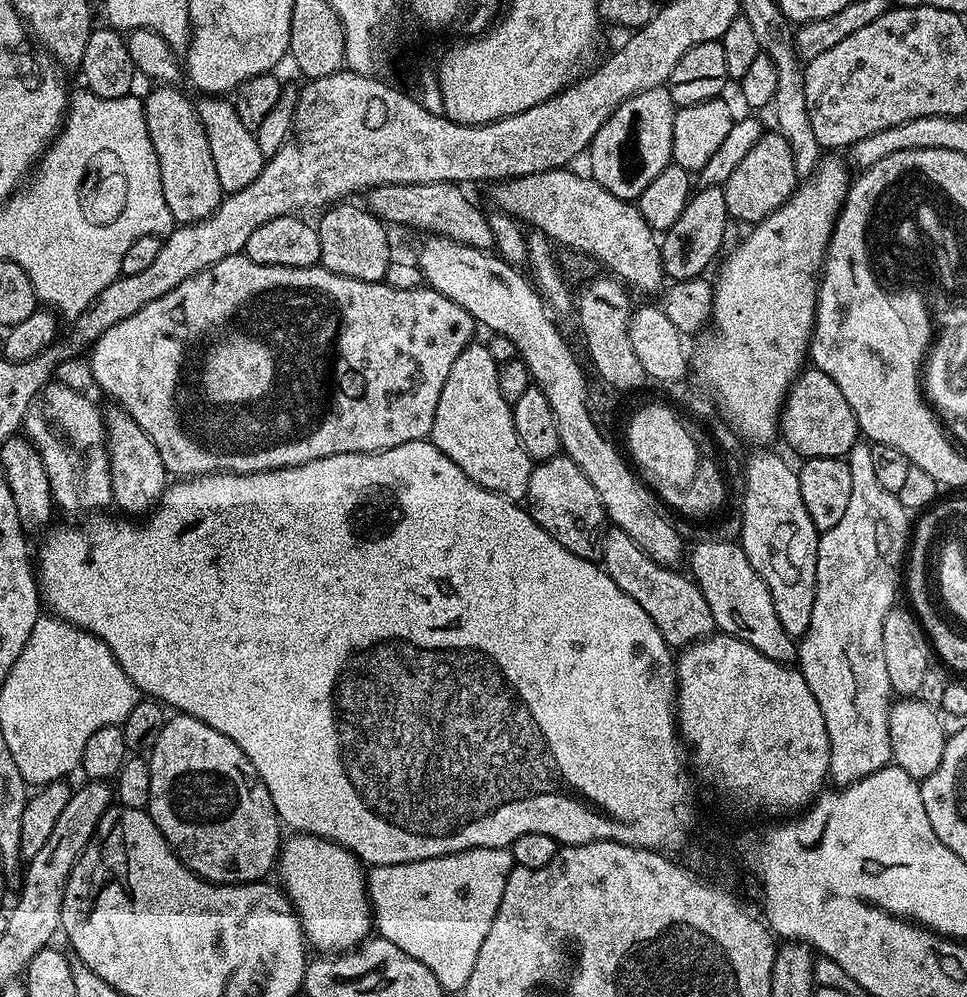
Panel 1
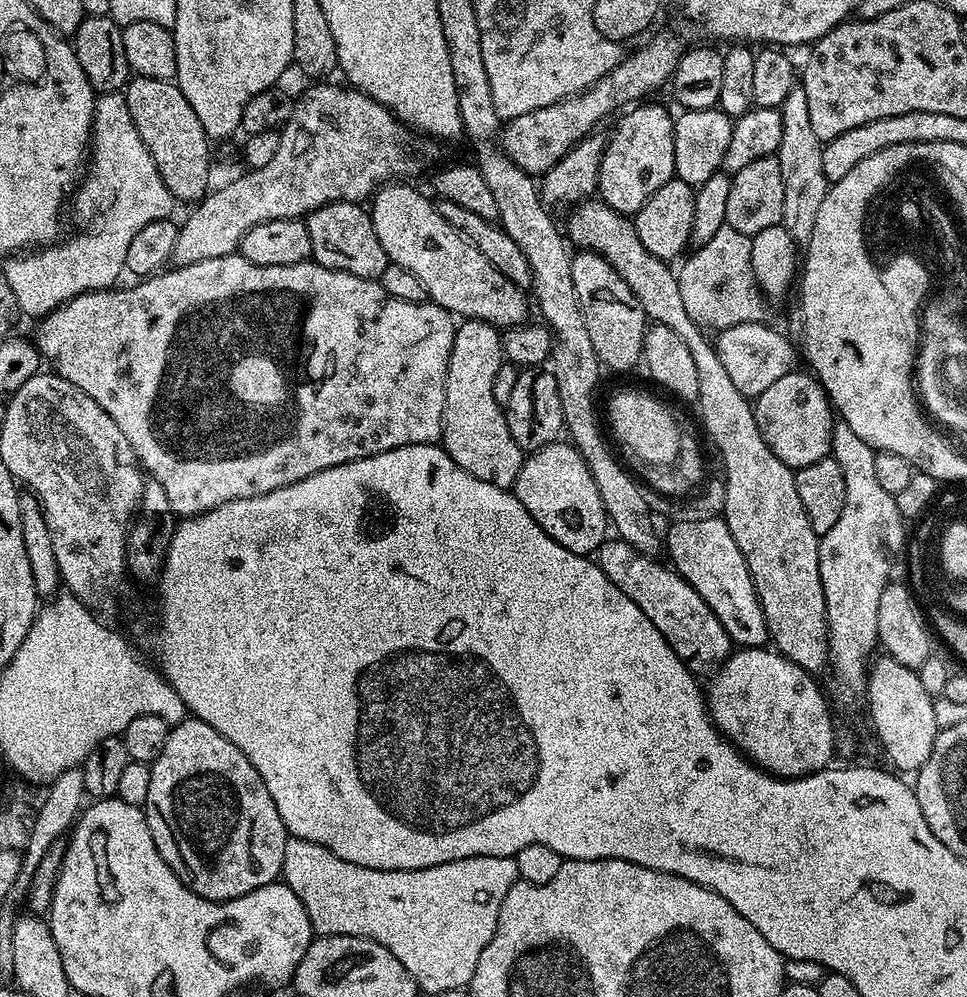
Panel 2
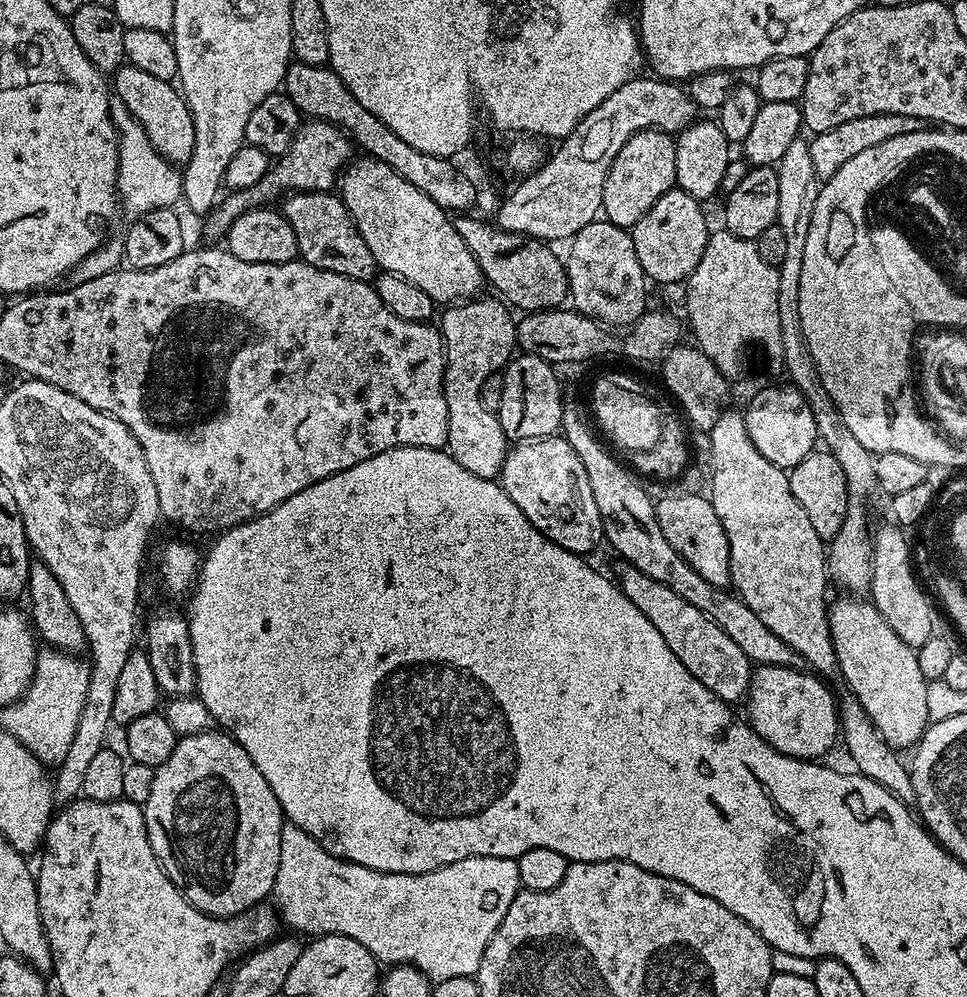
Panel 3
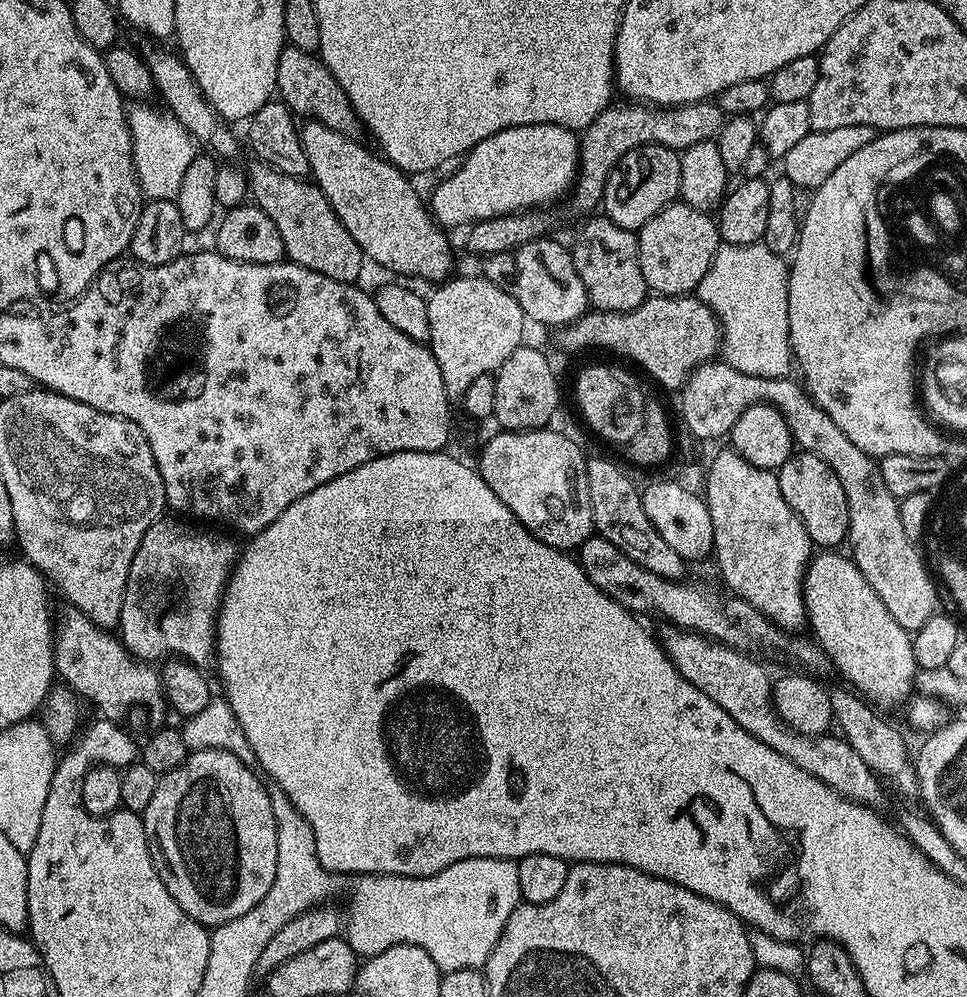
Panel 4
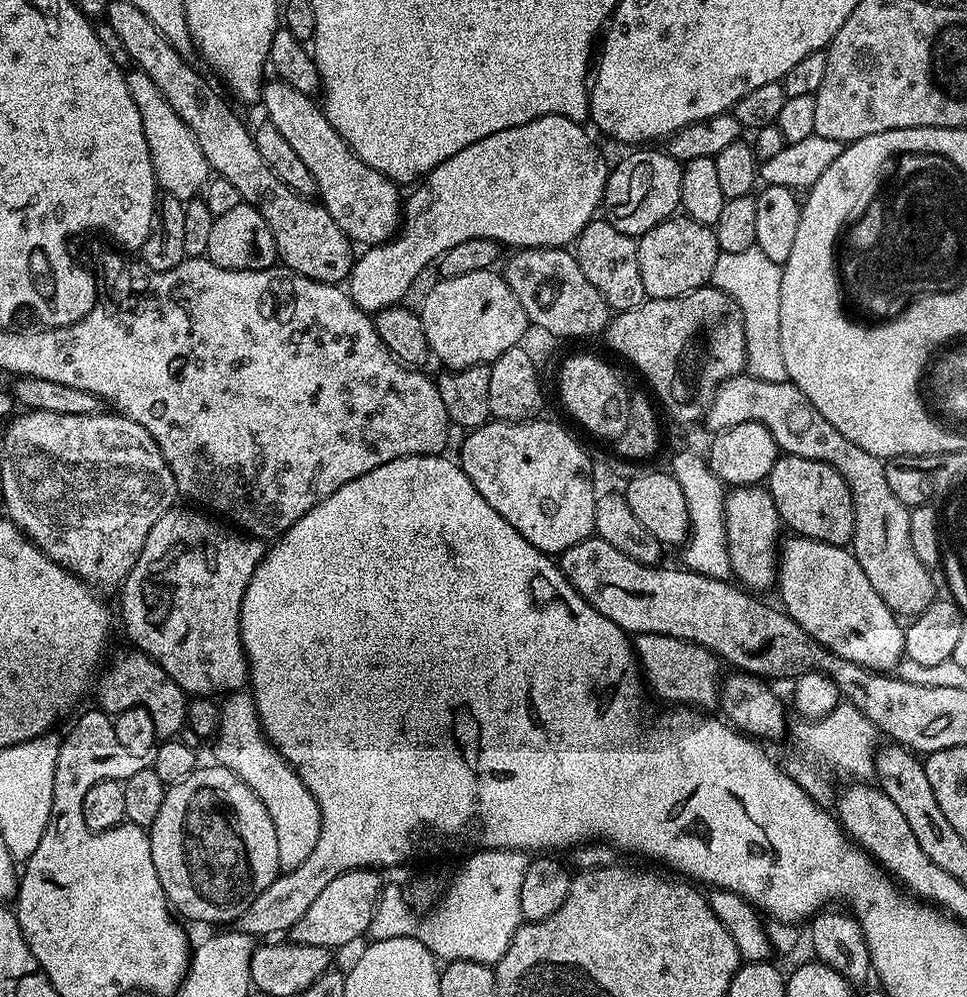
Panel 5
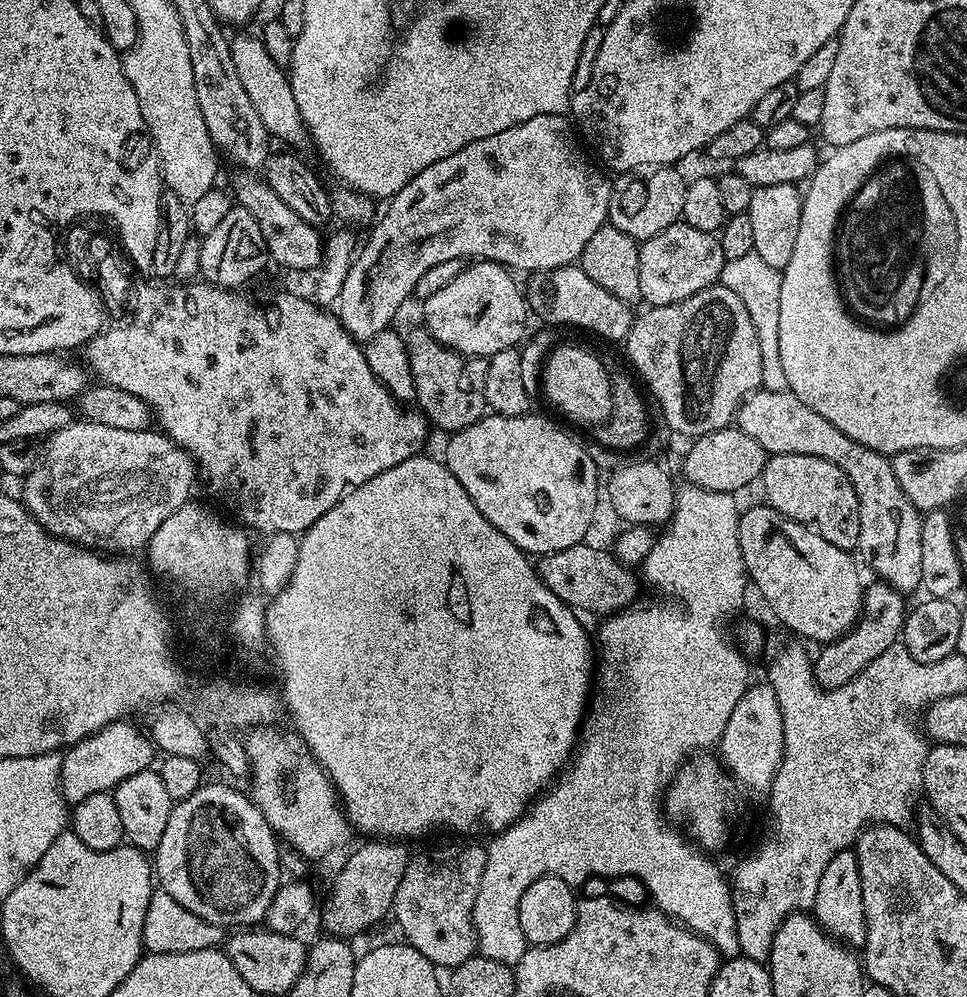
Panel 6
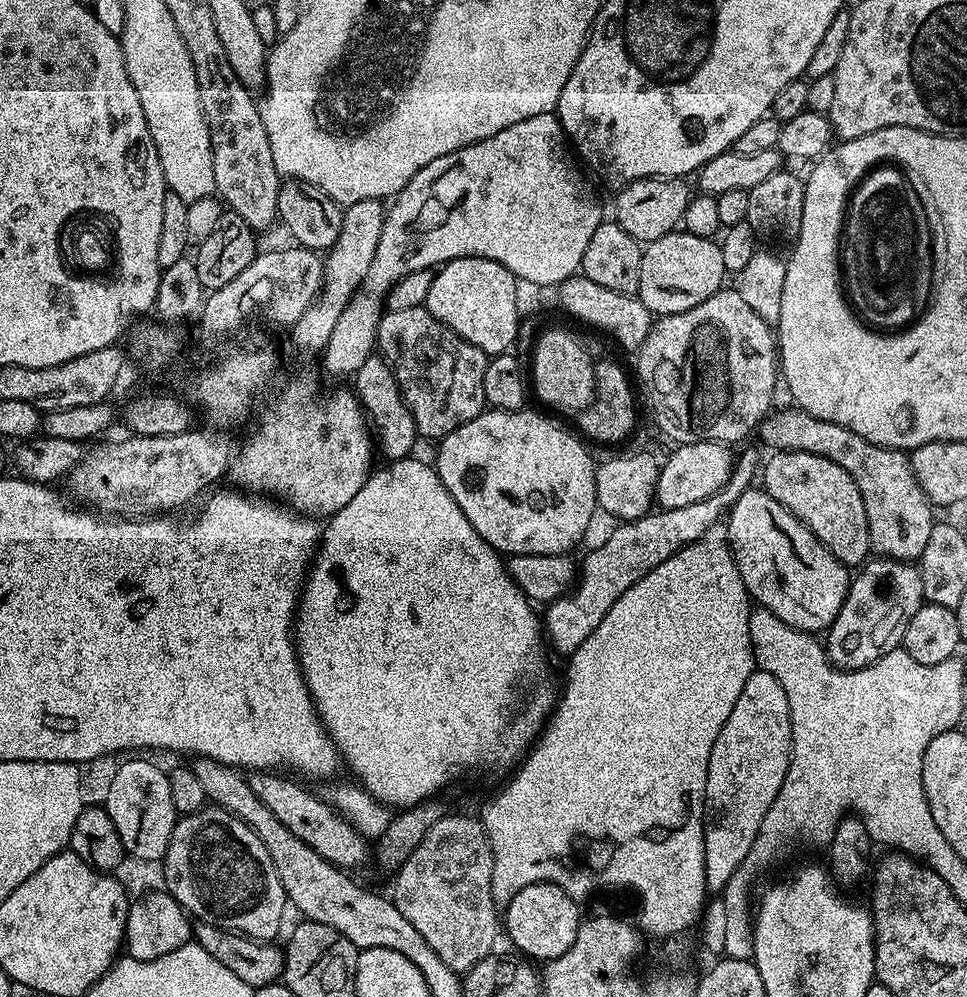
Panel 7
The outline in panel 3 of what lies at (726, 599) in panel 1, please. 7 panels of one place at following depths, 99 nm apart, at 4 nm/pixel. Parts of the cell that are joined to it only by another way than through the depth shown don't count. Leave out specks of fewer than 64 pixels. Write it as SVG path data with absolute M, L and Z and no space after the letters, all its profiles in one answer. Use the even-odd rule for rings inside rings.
M667 494L661 495L655 501L655 505L658 526L662 526L662 534L666 538L666 542L670 542L670 546L674 546L674 550L678 550L682 559L694 570L698 570L698 574L702 574L702 578L706 578L706 582L710 582L715 588L728 588L732 579L730 574L730 546L726 538L726 530L722 530L722 522L718 522L718 514L714 514L711 499L704 494Z

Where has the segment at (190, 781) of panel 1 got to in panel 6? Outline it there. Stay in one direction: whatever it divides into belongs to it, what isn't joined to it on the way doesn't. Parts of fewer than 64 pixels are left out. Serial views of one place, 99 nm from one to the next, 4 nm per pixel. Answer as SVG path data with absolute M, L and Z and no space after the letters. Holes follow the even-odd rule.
M204 782L188 798L173 803L170 822L166 822L166 830L162 833L162 842L158 842L154 850L154 876L162 891L170 894L174 902L186 906L186 910L198 914L198 918L206 922L221 926L256 926L263 921L274 894L280 889L281 851L276 833L251 795L244 793L243 796L228 784Z

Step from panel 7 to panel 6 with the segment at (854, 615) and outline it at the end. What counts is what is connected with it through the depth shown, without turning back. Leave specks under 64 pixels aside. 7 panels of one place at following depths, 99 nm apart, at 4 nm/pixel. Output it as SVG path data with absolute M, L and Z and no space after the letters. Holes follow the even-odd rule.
M883 582L869 583L864 590L864 606L860 613L860 619L856 625L849 628L838 640L827 641L820 653L815 653L812 662L812 672L816 675L816 681L826 688L846 686L855 676L862 671L882 650L886 650L891 644L901 639L904 630L905 597Z

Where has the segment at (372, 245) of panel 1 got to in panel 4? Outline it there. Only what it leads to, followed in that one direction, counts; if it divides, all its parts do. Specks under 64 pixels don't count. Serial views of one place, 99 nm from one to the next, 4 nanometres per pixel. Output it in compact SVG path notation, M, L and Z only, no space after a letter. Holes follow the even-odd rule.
M252 162L252 165L247 165L246 171L251 203L260 208L274 226L278 226L285 257L298 266L326 274L326 278L356 284L360 271L366 265L364 251L354 238L350 238L350 230L342 226L338 214L334 214L319 186L299 176L282 174L269 164Z

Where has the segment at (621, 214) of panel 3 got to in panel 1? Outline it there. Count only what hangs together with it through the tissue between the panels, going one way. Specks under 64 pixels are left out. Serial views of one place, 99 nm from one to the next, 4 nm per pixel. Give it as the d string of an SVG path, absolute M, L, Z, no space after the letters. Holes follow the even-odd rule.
M664 86L639 92L623 100L614 110L614 114L606 118L602 130L594 134L592 143L586 149L586 161L588 160L589 166L592 167L592 179L597 180L603 188L610 190L610 194L618 198L629 202L639 201L642 190L646 190L646 186L650 186L650 182L654 182L654 178L662 174L665 166L672 163L672 139L677 107Z

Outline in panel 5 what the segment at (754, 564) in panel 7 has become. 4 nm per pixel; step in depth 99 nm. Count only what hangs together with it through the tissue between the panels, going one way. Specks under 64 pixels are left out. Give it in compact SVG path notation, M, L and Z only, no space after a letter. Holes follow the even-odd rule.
M795 534L789 537L779 549L776 570L775 587L780 588L779 603L783 611L788 613L791 620L798 622L798 626L802 626L802 630L806 630L810 638L814 638L834 654L864 668L871 668L877 674L891 673L904 656L904 628L896 613L888 609L882 598L878 598L878 590L870 586L866 570L858 566L855 556L847 547L839 548L821 540L811 540Z

